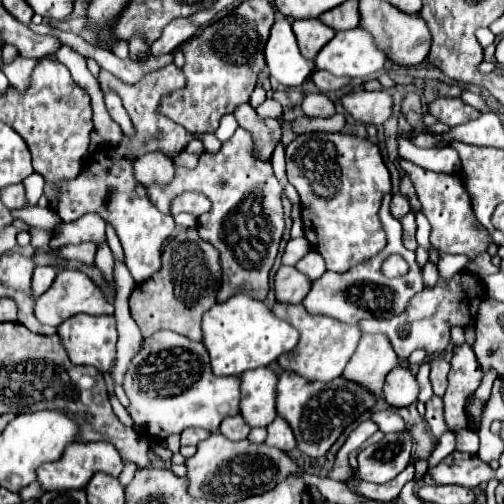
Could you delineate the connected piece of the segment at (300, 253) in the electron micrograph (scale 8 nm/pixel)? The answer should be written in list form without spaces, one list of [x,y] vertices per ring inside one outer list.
[[[293,238],[287,242],[285,254],[283,254],[283,264],[293,266],[293,262],[299,262],[307,252],[311,250],[309,242],[305,242],[305,238]]]

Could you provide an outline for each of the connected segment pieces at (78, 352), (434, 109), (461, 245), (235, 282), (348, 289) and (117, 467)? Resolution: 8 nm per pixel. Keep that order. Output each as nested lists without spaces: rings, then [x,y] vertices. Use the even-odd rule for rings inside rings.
[[[77,314],[59,326],[59,338],[69,350],[73,364],[95,366],[101,374],[109,374],[115,362],[117,328],[115,316]]]
[[[437,98],[433,104],[429,104],[429,114],[447,126],[456,126],[463,124],[463,106],[465,103],[461,98]]]
[[[399,160],[401,170],[409,176],[409,180],[415,186],[415,192],[421,202],[421,212],[433,226],[431,230],[431,244],[437,250],[449,252],[449,254],[469,254],[477,256],[481,252],[487,252],[491,244],[495,244],[489,238],[489,232],[477,222],[471,206],[471,196],[467,192],[465,180],[459,174],[437,174],[437,172],[427,172],[419,166],[413,166],[407,160]]]
[[[237,128],[237,132],[221,144],[219,152],[205,152],[199,158],[199,164],[195,168],[185,168],[185,166],[177,166],[175,164],[175,176],[171,182],[167,184],[149,184],[147,186],[147,194],[151,198],[151,202],[161,210],[164,214],[171,214],[170,205],[176,196],[185,191],[203,192],[209,200],[211,200],[211,210],[207,214],[201,216],[197,228],[199,236],[207,242],[211,242],[219,252],[221,252],[221,268],[223,268],[223,282],[221,282],[221,290],[217,294],[217,302],[225,302],[227,298],[231,298],[233,294],[245,292],[255,300],[265,300],[267,292],[269,292],[269,272],[273,268],[277,250],[279,250],[279,242],[285,230],[285,218],[283,218],[283,206],[281,206],[281,196],[283,196],[283,188],[279,184],[279,180],[273,174],[271,162],[261,162],[255,160],[251,156],[251,136],[249,132],[245,132],[243,128]]]
[[[385,194],[383,204],[381,204],[381,210],[379,210],[381,222],[383,222],[383,226],[387,230],[387,246],[377,256],[373,256],[373,258],[369,258],[369,260],[353,266],[351,270],[347,270],[343,274],[325,272],[319,280],[315,280],[313,286],[311,286],[311,292],[303,300],[303,306],[309,310],[309,314],[325,314],[325,316],[337,318],[337,320],[341,320],[345,324],[359,326],[361,320],[381,318],[383,316],[383,310],[385,310],[385,318],[403,312],[405,306],[407,306],[407,302],[417,292],[423,290],[423,272],[421,272],[421,266],[417,264],[415,252],[413,250],[407,250],[401,244],[401,224],[399,224],[397,218],[393,218],[393,214],[389,210],[389,202],[391,202],[391,194]],[[389,254],[401,254],[409,262],[409,266],[411,266],[409,274],[401,276],[399,280],[397,278],[385,278],[381,274],[381,262]]]
[[[73,442],[67,446],[65,454],[57,462],[41,464],[37,468],[37,480],[45,490],[63,490],[63,488],[85,488],[95,472],[105,472],[119,476],[123,470],[123,460],[119,452],[109,442]]]

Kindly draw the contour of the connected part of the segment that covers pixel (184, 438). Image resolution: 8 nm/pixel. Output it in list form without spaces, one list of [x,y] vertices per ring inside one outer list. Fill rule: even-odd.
[[[187,428],[183,434],[181,434],[181,444],[199,444],[201,440],[209,438],[211,432],[207,430],[201,430],[201,428]]]

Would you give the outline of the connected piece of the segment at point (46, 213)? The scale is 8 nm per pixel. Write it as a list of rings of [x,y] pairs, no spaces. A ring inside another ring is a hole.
[[[35,205],[24,209],[13,210],[12,214],[14,219],[20,219],[28,225],[51,231],[62,223],[62,220],[50,207],[41,208]]]

